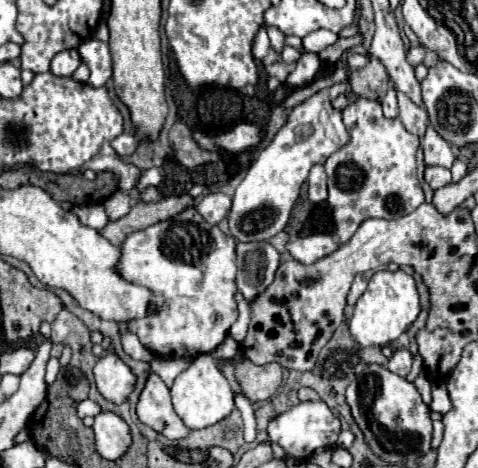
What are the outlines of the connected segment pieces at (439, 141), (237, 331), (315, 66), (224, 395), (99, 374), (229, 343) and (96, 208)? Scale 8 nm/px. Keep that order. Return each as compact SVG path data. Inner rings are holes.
M428 126L420 146L424 150L424 160L426 160L428 166L450 168L452 162L456 160L456 154L452 152L452 146L432 126Z
M236 294L236 300L238 300L238 312L240 312L240 316L238 316L238 320L234 322L234 326L230 328L230 336L232 336L238 344L242 344L242 342L244 342L244 336L248 334L250 306L246 304L246 300L244 300L242 294Z
M308 52L308 54L300 56L300 60L296 62L296 68L288 74L288 78L286 78L284 84L288 88L292 88L292 90L308 86L314 80L314 76L318 74L318 70L320 70L320 58L318 58L318 54Z
M200 354L192 364L180 372L170 388L172 394L172 404L176 414L182 418L182 422L188 428L206 428L210 424L220 422L234 410L234 398L232 398L232 388L228 380L222 376L218 370L214 358L210 354Z
M112 352L98 360L94 366L94 380L98 392L110 402L124 402L134 388L134 374L130 368Z
M228 336L228 338L226 338L226 340L224 340L224 342L222 342L214 352L212 352L212 356L214 356L214 358L232 358L236 350L238 350L236 342Z
M82 204L82 206L72 206L72 212L78 216L78 220L84 224L84 226L90 226L94 230L100 230L106 226L108 222L108 216L106 216L106 210L102 204L94 204L94 206L88 206L88 204Z

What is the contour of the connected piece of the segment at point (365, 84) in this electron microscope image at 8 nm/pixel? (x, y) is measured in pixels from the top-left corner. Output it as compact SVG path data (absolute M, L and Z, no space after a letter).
M370 58L370 62L364 68L350 70L348 82L356 96L364 96L378 102L386 96L386 90L388 90L386 68L376 58Z

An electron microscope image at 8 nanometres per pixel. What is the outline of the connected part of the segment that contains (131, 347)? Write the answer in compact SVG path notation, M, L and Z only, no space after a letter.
M120 332L120 340L122 340L122 346L124 346L124 352L128 356L132 356L134 360L146 360L146 362L154 360L154 354L140 344L136 334L132 334L132 332Z

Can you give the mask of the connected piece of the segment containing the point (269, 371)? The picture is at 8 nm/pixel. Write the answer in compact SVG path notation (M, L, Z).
M250 360L236 364L236 378L242 386L242 394L250 402L264 402L276 394L282 382L282 366L276 362L258 366Z

